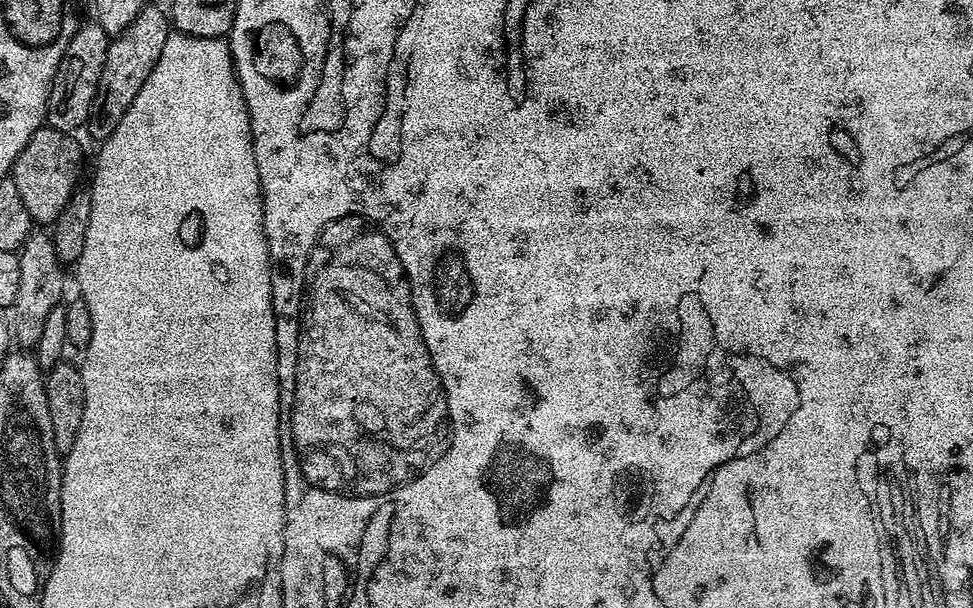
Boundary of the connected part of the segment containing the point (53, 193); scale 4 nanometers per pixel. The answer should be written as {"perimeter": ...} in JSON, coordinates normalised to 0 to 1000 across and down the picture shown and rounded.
{"perimeter":[[[42,207],[31,234],[27,234],[23,253],[18,253],[14,266],[10,294],[14,306],[18,306],[18,319],[23,319],[23,332],[38,370],[49,372],[58,363],[60,352],[64,352],[74,321],[80,314],[81,303],[78,301],[82,296],[82,243],[74,229],[69,217]]]}

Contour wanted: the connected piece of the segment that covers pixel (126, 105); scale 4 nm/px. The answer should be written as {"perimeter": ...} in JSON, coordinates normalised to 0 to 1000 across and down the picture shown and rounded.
{"perimeter":[[[156,3],[149,5],[148,15],[125,49],[123,58],[114,61],[109,82],[109,109],[105,109],[105,128],[101,128],[101,155],[97,155],[95,179],[90,189],[88,217],[99,229],[99,234],[113,230],[120,211],[121,201],[134,181],[134,168],[142,156],[142,148],[154,128],[154,115],[162,102],[166,89],[166,76],[171,76],[171,63],[175,56],[175,26],[172,18],[159,13]]]}

